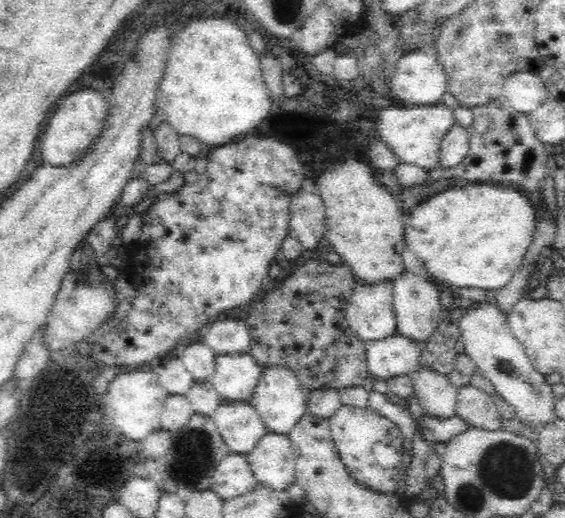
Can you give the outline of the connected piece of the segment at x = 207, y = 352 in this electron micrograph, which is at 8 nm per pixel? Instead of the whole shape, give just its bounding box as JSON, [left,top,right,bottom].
[177,343,216,382]

